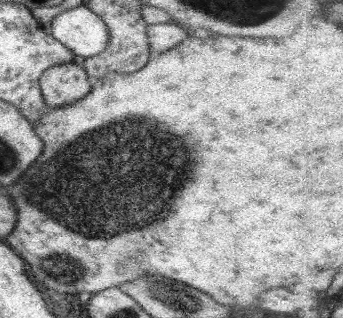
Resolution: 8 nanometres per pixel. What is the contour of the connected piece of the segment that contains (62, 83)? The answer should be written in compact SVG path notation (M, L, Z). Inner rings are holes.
M73 62L49 67L38 80L41 96L49 108L74 103L91 90L86 72Z

